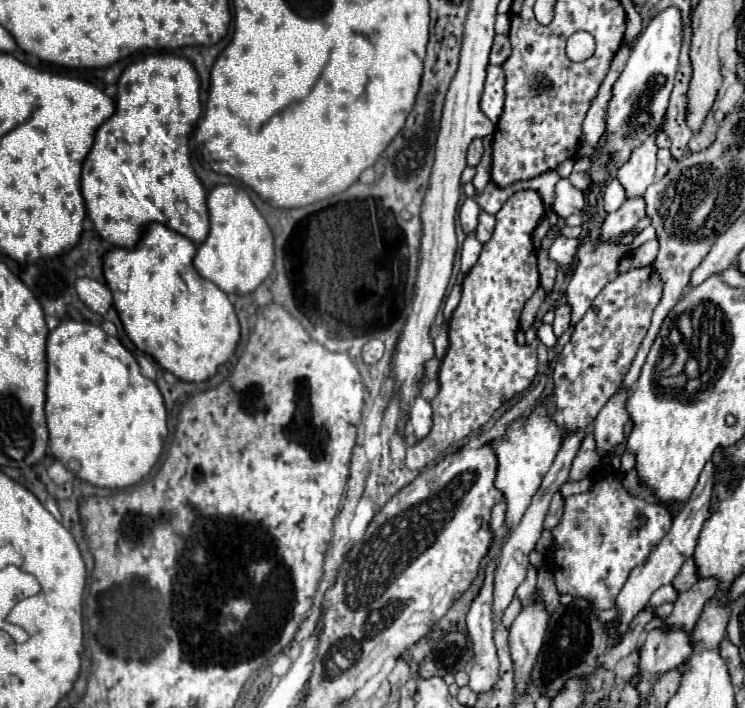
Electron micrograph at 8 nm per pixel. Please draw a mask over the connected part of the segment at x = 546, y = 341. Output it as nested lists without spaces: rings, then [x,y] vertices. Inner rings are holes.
[[[541,325],[541,327],[539,327],[539,331],[537,331],[537,335],[539,335],[541,343],[543,343],[543,345],[547,345],[547,347],[553,347],[553,345],[555,345],[555,341],[557,341],[557,337],[555,337],[555,333],[553,333],[551,325]]]

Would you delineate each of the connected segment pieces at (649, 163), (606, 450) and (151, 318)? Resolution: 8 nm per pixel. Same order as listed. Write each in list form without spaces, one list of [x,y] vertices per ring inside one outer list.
[[[663,123],[657,127],[655,133],[649,135],[647,141],[643,141],[635,151],[631,153],[629,161],[623,163],[623,167],[617,171],[617,179],[627,191],[627,197],[643,195],[645,189],[653,183],[655,179],[655,155],[657,155],[657,145],[655,137],[663,129]]]
[[[625,391],[615,393],[593,421],[595,449],[603,457],[611,455],[619,447],[619,443],[625,439],[623,425],[629,421],[629,415],[625,411],[625,401],[627,401]]]
[[[153,223],[145,229],[135,249],[111,249],[103,259],[103,273],[107,287],[113,293],[113,303],[121,317],[125,333],[135,343],[135,347],[151,355],[163,369],[171,371],[177,379],[201,383],[213,377],[219,367],[235,355],[239,343],[239,321],[229,297],[215,283],[203,279],[195,271],[195,251],[197,247],[191,239],[161,223]]]

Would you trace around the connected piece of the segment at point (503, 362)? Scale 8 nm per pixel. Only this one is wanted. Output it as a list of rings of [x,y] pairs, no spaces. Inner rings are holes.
[[[519,191],[515,193],[495,215],[497,225],[493,231],[491,241],[483,245],[481,257],[477,265],[467,273],[463,279],[463,295],[449,319],[449,349],[443,357],[441,371],[439,371],[439,393],[431,401],[433,407],[433,429],[431,433],[421,439],[417,445],[407,449],[405,465],[409,469],[421,471],[427,465],[435,463],[443,457],[443,453],[467,437],[471,431],[485,425],[491,415],[516,394],[521,393],[533,383],[537,375],[537,351],[535,347],[515,343],[515,335],[519,331],[519,313],[527,299],[539,289],[539,271],[537,271],[537,251],[533,245],[533,231],[541,217],[545,215],[545,205],[537,191]]]

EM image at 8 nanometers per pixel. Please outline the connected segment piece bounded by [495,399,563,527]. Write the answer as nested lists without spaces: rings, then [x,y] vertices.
[[[547,399],[545,405],[537,405],[535,409],[531,409],[525,419],[511,423],[503,443],[495,445],[495,453],[497,453],[497,461],[499,461],[495,487],[499,491],[503,491],[503,495],[507,499],[507,519],[505,519],[507,527],[515,527],[521,521],[535,491],[539,489],[539,485],[543,481],[543,475],[549,471],[549,467],[561,447],[561,441],[563,441],[561,429],[551,421],[551,413],[553,413],[553,403],[551,403],[551,399]]]

